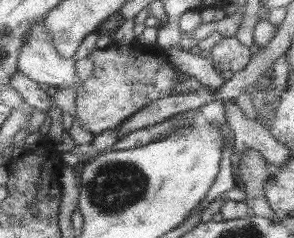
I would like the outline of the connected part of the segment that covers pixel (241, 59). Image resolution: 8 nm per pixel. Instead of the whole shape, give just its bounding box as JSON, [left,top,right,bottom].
[211,36,254,72]

